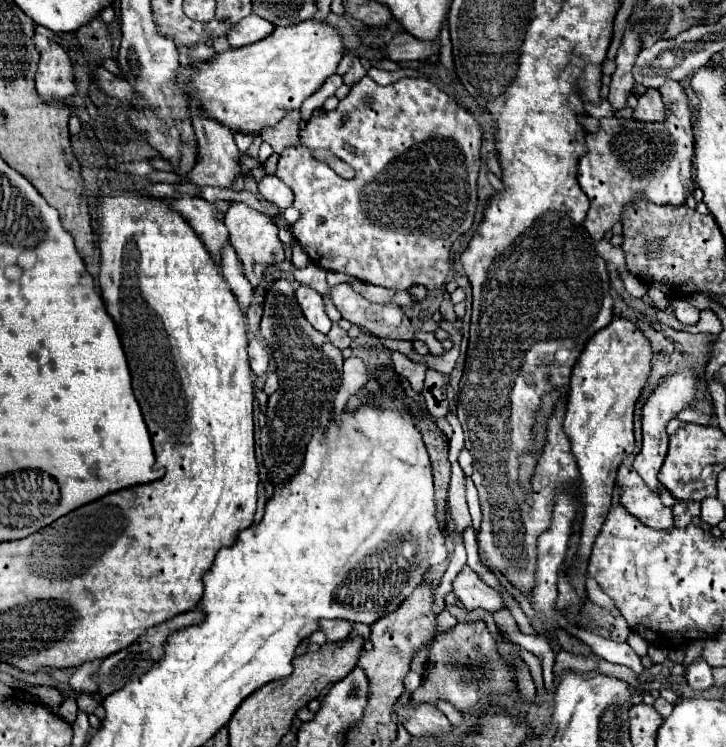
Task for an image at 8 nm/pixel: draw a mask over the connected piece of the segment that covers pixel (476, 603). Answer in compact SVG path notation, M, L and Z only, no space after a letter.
M464 566L460 570L460 574L454 580L452 590L454 590L454 594L458 596L458 600L462 602L462 606L466 610L484 608L488 612L498 612L498 610L504 608L500 592L490 588L486 582L482 582L478 578L478 574L474 570L470 570L468 566Z

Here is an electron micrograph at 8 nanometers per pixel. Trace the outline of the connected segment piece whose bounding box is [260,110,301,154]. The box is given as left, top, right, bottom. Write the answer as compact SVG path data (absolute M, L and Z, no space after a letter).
M293 110L284 116L276 126L268 126L260 132L260 138L264 142L268 142L274 152L282 154L286 148L290 146L298 146L300 144L300 110Z

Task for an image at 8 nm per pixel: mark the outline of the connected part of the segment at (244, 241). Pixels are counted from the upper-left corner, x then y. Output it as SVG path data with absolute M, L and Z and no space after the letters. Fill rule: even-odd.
M236 202L230 206L230 210L226 212L226 218L224 218L224 224L230 232L230 242L232 242L234 250L238 252L238 258L244 264L244 274L250 280L250 284L256 288L262 272L270 264L278 264L284 260L284 248L282 248L282 242L278 238L278 228L276 228L272 216L262 214L244 202Z

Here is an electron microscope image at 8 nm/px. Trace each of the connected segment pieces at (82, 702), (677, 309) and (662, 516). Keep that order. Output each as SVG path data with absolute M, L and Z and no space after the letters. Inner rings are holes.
M81 695L76 699L78 709L87 713L92 714L95 708L100 704L91 695Z
M672 300L670 306L682 324L696 324L700 320L700 310L694 308L688 300Z
M622 464L616 482L620 488L620 502L642 524L658 530L674 526L672 508L662 504L660 496L646 486L646 482L632 466Z

